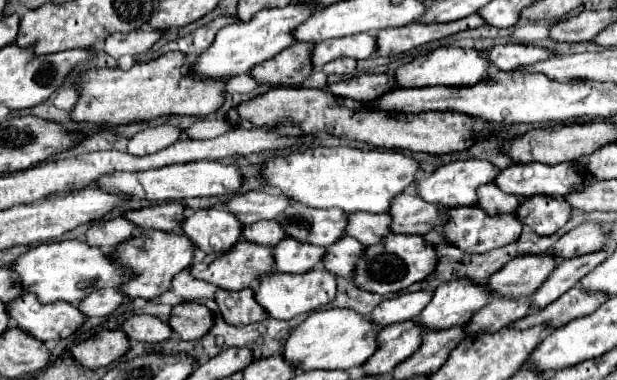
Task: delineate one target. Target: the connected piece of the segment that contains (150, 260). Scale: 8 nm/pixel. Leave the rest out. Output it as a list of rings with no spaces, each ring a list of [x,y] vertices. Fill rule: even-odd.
[[[148,230],[140,236],[130,238],[128,242],[122,242],[116,252],[112,252],[112,260],[120,266],[130,266],[134,272],[138,272],[136,278],[128,280],[126,286],[122,286],[122,292],[130,298],[146,298],[152,300],[160,294],[164,294],[172,286],[172,278],[192,266],[196,246],[190,244],[190,238],[178,232],[160,232],[160,230]]]

